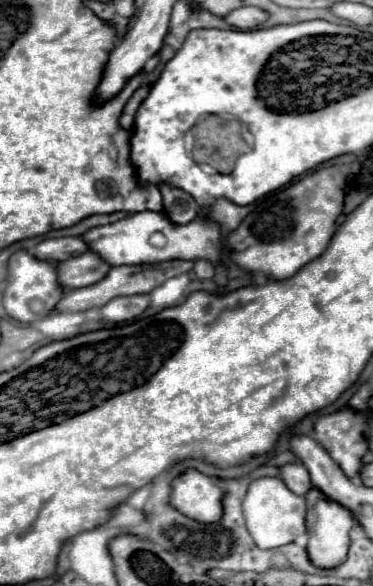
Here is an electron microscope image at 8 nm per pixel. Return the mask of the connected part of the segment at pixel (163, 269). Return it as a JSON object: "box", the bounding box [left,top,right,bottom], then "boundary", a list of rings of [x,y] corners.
{"box":[55,259,193,313],"boundary":[[[175,259],[175,261],[167,261],[167,263],[145,263],[145,265],[119,265],[119,267],[113,267],[105,279],[101,279],[99,283],[95,285],[89,285],[89,287],[81,287],[81,289],[75,289],[75,291],[69,291],[57,305],[55,313],[63,313],[63,311],[87,311],[91,307],[103,307],[107,301],[111,301],[113,297],[121,297],[121,295],[135,295],[135,293],[149,293],[153,291],[155,287],[163,285],[167,279],[171,277],[177,277],[177,275],[183,275],[183,273],[189,273],[193,269],[193,261],[181,261],[181,259]]]}

